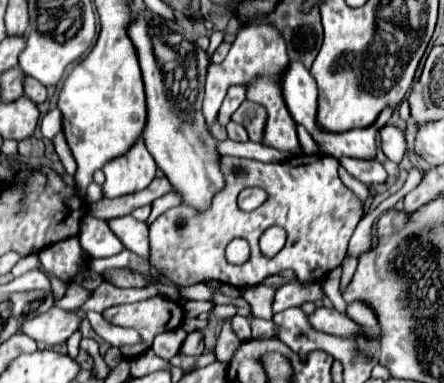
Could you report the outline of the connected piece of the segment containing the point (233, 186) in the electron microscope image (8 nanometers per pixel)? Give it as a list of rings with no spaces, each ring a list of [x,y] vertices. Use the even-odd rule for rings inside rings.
[[[298,154],[286,162],[272,164],[222,156],[226,186],[212,200],[208,214],[200,214],[200,218],[196,218],[196,214],[190,214],[192,210],[188,210],[188,206],[176,206],[160,214],[150,224],[148,262],[160,278],[178,286],[210,280],[230,284],[234,288],[246,288],[284,270],[292,270],[302,282],[320,282],[328,272],[342,264],[348,240],[364,214],[356,194],[342,184],[338,166],[340,162],[326,154]],[[248,186],[264,188],[268,198],[260,208],[242,212],[236,198],[238,192]],[[270,226],[282,226],[288,232],[284,248],[274,258],[266,258],[258,248],[258,238]],[[234,238],[250,242],[250,260],[242,266],[232,266],[224,258],[224,248]]]

